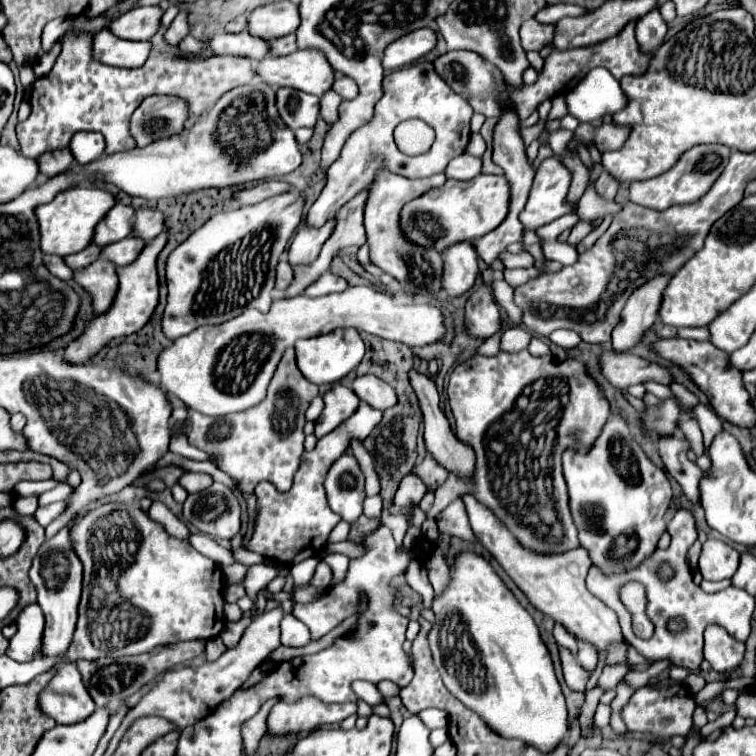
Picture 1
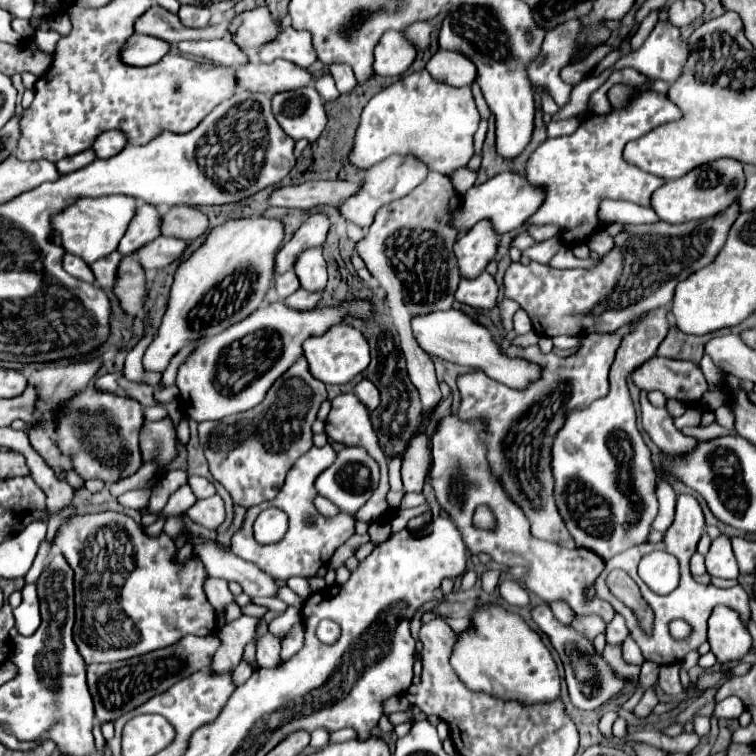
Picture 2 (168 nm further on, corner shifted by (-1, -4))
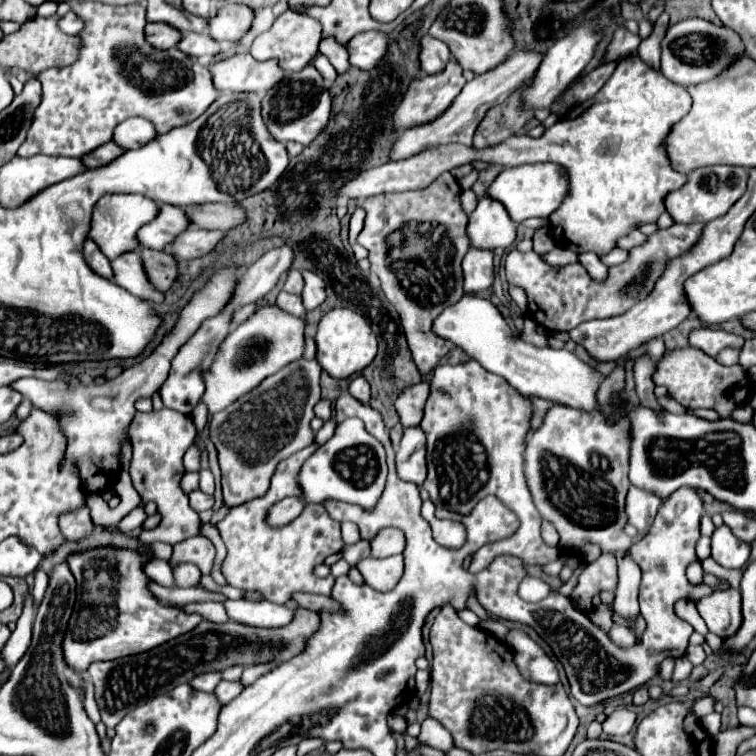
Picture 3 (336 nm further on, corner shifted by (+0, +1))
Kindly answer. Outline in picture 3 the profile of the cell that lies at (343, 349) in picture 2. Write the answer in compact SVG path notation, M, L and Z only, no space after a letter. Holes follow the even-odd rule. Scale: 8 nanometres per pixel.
M331 309L317 327L317 361L335 379L345 379L361 373L377 355L377 337L367 319L351 309Z

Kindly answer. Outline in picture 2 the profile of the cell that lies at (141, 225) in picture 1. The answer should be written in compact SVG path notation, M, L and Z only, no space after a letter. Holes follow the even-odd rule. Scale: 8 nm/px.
M174 206L162 214L160 232L162 236L174 236L180 240L192 240L208 230L208 218L194 208Z

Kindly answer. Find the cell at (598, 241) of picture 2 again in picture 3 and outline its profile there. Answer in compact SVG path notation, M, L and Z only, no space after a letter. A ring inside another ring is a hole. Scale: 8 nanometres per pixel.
M633 231L633 233L625 235L625 237L621 237L621 241L617 241L617 247L621 247L621 249L633 249L637 245L643 245L645 241L647 241L647 235L643 235L641 231Z

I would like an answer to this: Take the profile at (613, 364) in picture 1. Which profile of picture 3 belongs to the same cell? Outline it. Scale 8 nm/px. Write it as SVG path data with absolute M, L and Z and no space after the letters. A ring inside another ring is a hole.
M693 347L667 351L665 357L659 361L653 379L655 379L655 385L667 387L669 395L677 403L681 403L685 409L689 409L689 411L715 409L721 417L729 417L753 393L751 375L739 363L725 367L725 365L717 363L711 355L703 353L701 349L693 349ZM737 389L739 389L739 401L735 401Z

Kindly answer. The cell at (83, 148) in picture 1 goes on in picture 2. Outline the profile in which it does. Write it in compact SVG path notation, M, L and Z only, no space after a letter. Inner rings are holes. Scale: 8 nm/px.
M110 130L110 132L102 132L100 136L96 136L92 150L98 158L110 158L110 156L118 154L124 146L126 146L126 138L122 138L122 134L118 134L118 130Z

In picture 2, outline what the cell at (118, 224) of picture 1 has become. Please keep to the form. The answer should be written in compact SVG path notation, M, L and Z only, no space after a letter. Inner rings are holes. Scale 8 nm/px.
M142 204L132 222L128 224L126 234L122 236L120 244L118 244L118 252L122 256L130 256L134 254L134 250L138 250L140 246L144 246L146 242L154 240L160 236L160 214L156 212L154 206L150 204Z

